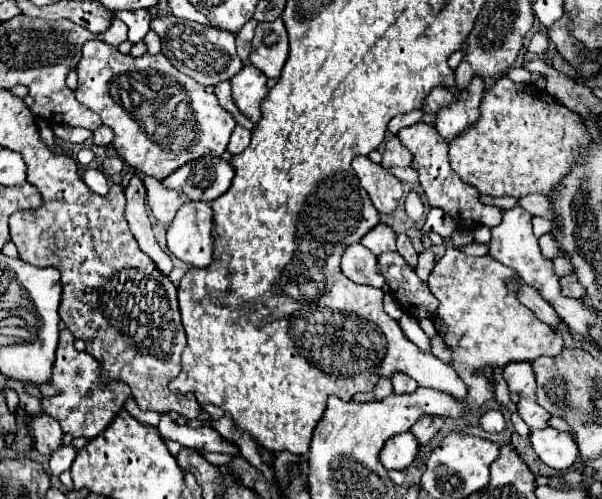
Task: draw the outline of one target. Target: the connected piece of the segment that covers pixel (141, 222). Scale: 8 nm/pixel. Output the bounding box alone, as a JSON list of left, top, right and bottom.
[126,176,174,276]

